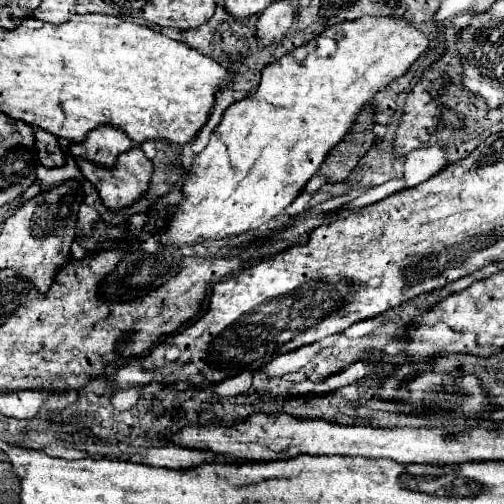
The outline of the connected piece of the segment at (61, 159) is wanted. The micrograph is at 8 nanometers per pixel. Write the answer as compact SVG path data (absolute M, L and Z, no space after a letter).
M35 130L35 148L37 148L37 156L39 162L47 168L55 168L55 166L63 166L65 164L65 152L59 146L59 138L45 132L45 130Z

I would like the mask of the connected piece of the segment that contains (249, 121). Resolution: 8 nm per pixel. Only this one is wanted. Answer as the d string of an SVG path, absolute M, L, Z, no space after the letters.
M371 16L371 18L357 18L353 22L339 22L339 24L333 24L329 26L325 32L321 32L317 38L313 38L313 42L307 42L305 46L299 46L297 50L291 50L287 54L283 54L279 60L275 60L273 64L267 64L263 70L261 70L261 82L259 82L259 88L255 94L231 104L225 112L223 112L223 118L219 122L219 126L213 130L211 134L211 140L209 144L205 146L205 150L195 158L193 162L193 168L183 184L183 202L179 204L179 210L173 214L173 218L169 220L167 228L163 228L163 232L159 234L159 252L161 256L155 256L155 258L145 258L141 264L135 266L133 274L127 278L127 282L131 286L147 286L151 284L159 274L165 274L171 266L173 266L173 256L175 252L181 248L181 246L195 246L203 240L217 240L217 238L225 238L225 236L231 236L231 234L243 234L243 232L249 232L249 230L257 230L261 224L267 224L269 220L277 218L285 206L289 206L303 190L303 186L311 180L311 176L317 174L317 170L321 168L321 164L325 162L325 158L329 156L329 150L333 150L333 146L337 146L337 142L341 142L341 138L345 138L345 134L349 134L357 114L363 110L363 106L377 94L377 90L383 90L389 82L401 78L403 74L409 72L409 68L413 66L413 62L429 50L429 38L417 28L413 26L409 20L403 20L403 18L389 18L389 16Z

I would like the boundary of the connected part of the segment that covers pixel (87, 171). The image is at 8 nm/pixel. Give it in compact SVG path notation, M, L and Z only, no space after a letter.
M131 148L125 154L121 154L117 166L113 166L113 170L105 170L105 166L93 166L93 162L85 162L85 160L77 160L77 166L81 168L83 176L95 184L95 188L99 190L99 196L103 200L103 204L111 210L117 208L125 208L129 204L133 204L135 200L139 200L147 188L149 188L149 180L151 180L151 172L153 172L153 164L151 160L143 154L141 148Z

